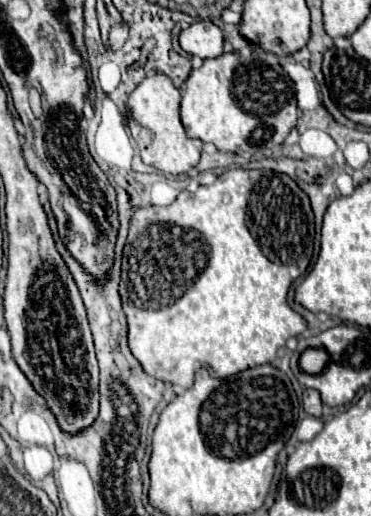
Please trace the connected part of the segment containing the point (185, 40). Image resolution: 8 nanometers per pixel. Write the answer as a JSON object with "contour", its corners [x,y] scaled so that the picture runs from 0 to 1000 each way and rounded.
{"contour":[[[531,41],[509,48],[488,60],[482,79],[499,103],[542,114],[574,114],[601,103],[601,64],[569,41]]]}

